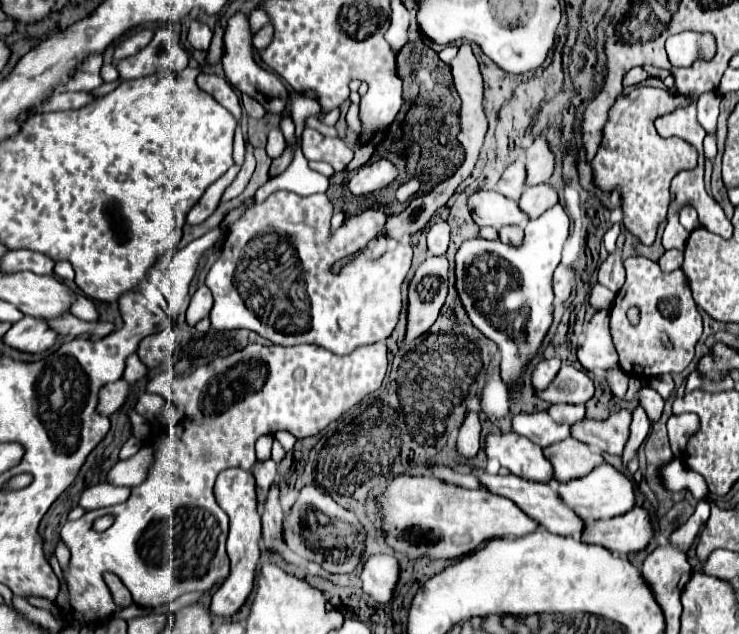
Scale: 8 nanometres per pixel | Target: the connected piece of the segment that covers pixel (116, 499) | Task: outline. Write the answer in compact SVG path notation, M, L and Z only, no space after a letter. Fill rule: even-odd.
M98 483L94 487L88 487L82 497L80 505L90 511L90 509L100 509L100 507L110 507L124 503L130 497L130 487L116 487L110 483Z

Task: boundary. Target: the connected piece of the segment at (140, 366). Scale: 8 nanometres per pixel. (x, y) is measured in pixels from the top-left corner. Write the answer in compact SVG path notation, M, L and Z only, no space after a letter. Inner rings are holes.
M135 352L126 360L123 377L129 384L134 384L146 375L147 370L147 367L140 361L138 354Z

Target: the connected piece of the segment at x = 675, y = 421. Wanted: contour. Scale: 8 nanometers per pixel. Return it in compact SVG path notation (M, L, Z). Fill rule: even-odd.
M694 413L672 415L666 424L668 437L670 437L670 447L676 459L682 459L682 451L686 447L686 441L692 433L696 433L700 427L699 418Z

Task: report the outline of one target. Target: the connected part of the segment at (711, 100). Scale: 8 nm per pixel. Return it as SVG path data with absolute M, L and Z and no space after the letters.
M714 91L698 97L698 121L702 123L702 127L704 127L704 131L708 135L714 135L716 133L718 103L720 103L720 97Z

